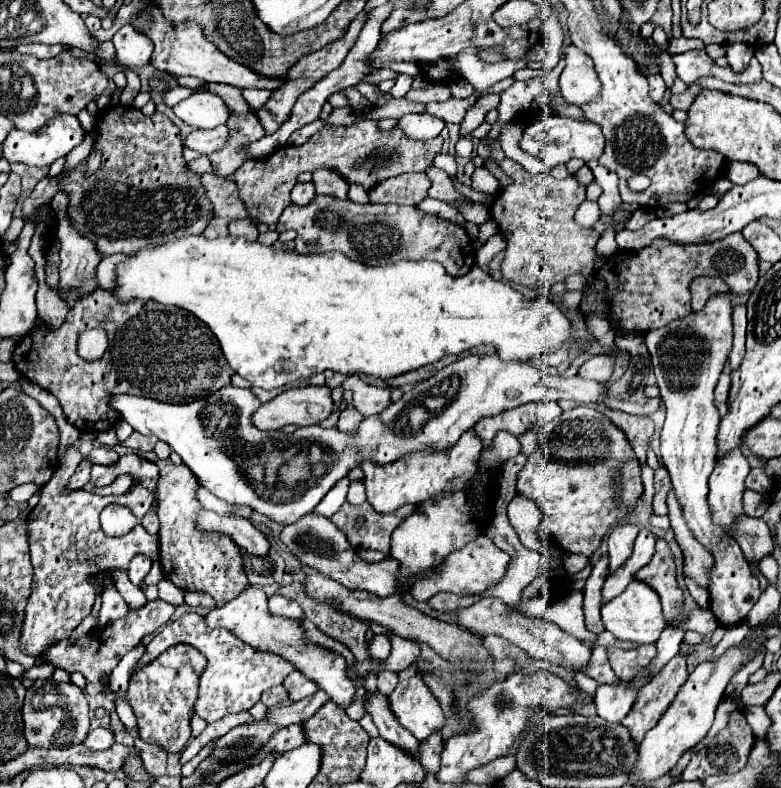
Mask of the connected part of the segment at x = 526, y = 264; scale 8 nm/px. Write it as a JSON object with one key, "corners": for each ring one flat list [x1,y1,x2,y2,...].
{"corners":[[505,158,499,166,513,180,497,192,489,208,491,218,507,238,505,258,501,262,503,278,535,288,537,296,547,296,551,286,563,282,565,276,575,272,591,274,599,234,591,228,577,226,573,220,575,210,585,200,585,184,575,176,557,180,551,174,531,174,511,158]]}

